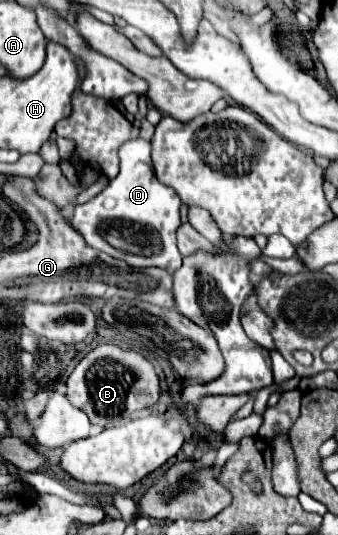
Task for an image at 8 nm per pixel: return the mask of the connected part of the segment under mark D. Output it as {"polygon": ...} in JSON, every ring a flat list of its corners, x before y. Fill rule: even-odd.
{"polygon":[[145,139,127,141,119,149,121,171,109,185,91,201,75,205,67,223,97,251,125,261,129,267,161,267,171,273,181,267,181,253,177,249,175,233,181,227,179,205,181,199,173,189,155,179,151,163,151,143]]}

